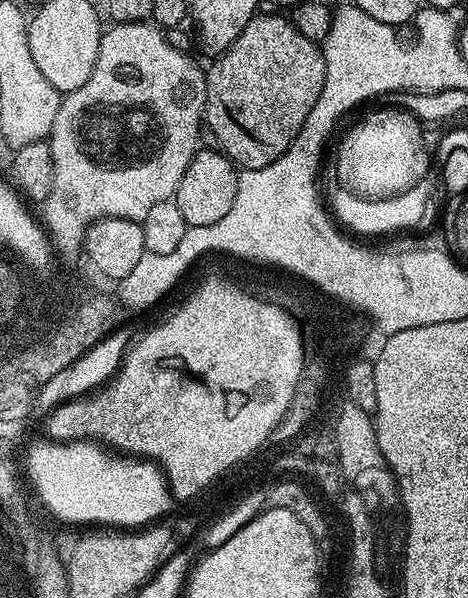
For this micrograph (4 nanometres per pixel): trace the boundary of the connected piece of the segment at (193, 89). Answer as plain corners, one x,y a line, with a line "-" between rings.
151,22
138,24
113,23
111,27
112,29
109,32
107,29
101,35
98,58
94,62
94,70
90,74
90,78
86,78
86,82
82,82
82,86
78,86
78,90
67,93
61,99
50,137
53,184
49,196
42,203
42,209
44,209
42,223
55,245
55,251
60,254
65,252
68,256
74,255
76,251
79,253
83,249
84,233
87,232
94,220
102,220
104,217
109,216
110,218
143,222
146,218
146,210
150,210
150,206
154,206
154,202
173,199
178,190
178,182
182,182
182,174
186,174
186,166
190,166
190,162
196,157
196,153
201,147
200,128
202,132
202,125
205,123
206,86
208,85
205,69
203,67
200,69
191,60
192,56
189,53
174,50
174,47
170,46
167,41
165,33

